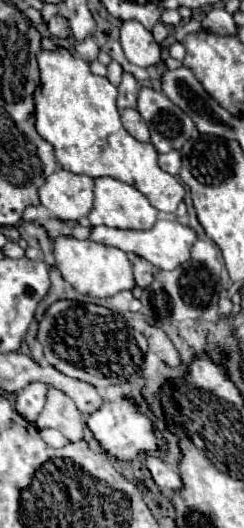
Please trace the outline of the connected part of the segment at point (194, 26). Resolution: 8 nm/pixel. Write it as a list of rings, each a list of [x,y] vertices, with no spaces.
[[[191,19],[182,28],[179,28],[178,31],[176,27],[171,28],[170,35],[173,35],[177,41],[181,42],[188,33],[198,32],[202,29],[201,22]]]

